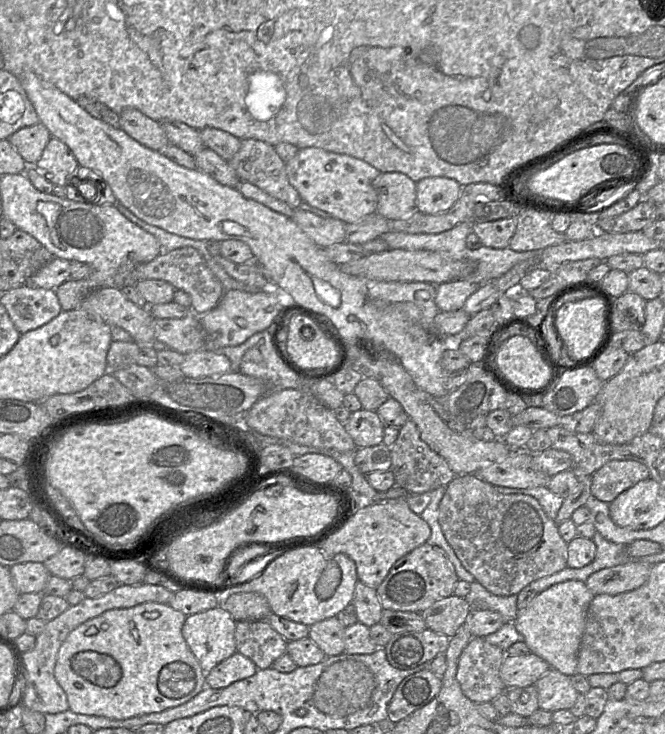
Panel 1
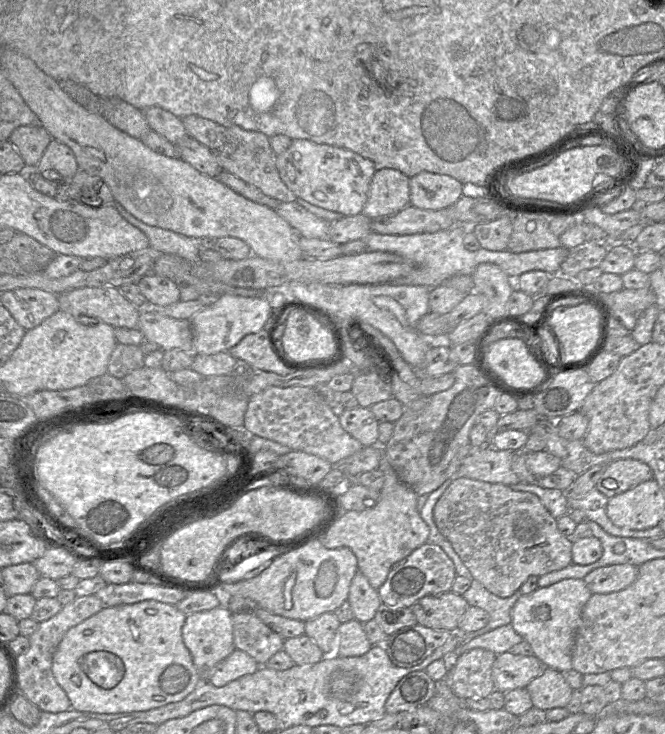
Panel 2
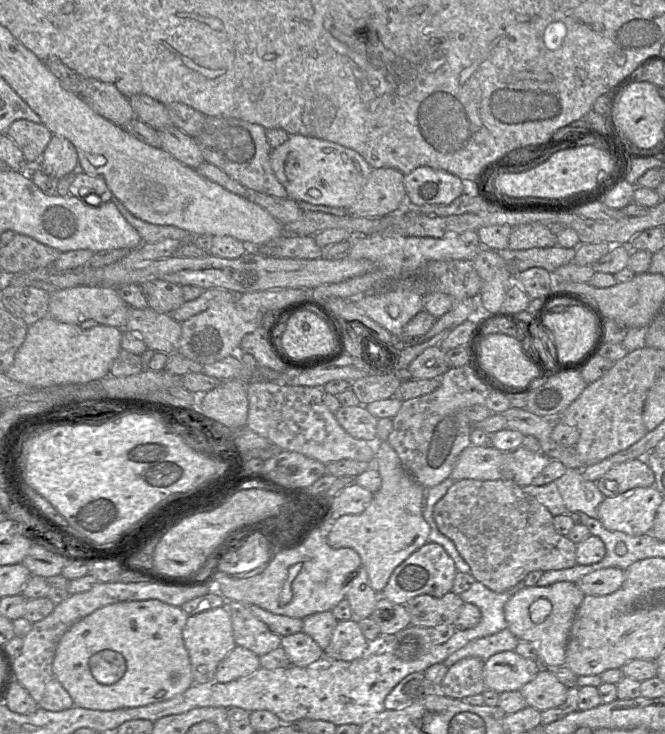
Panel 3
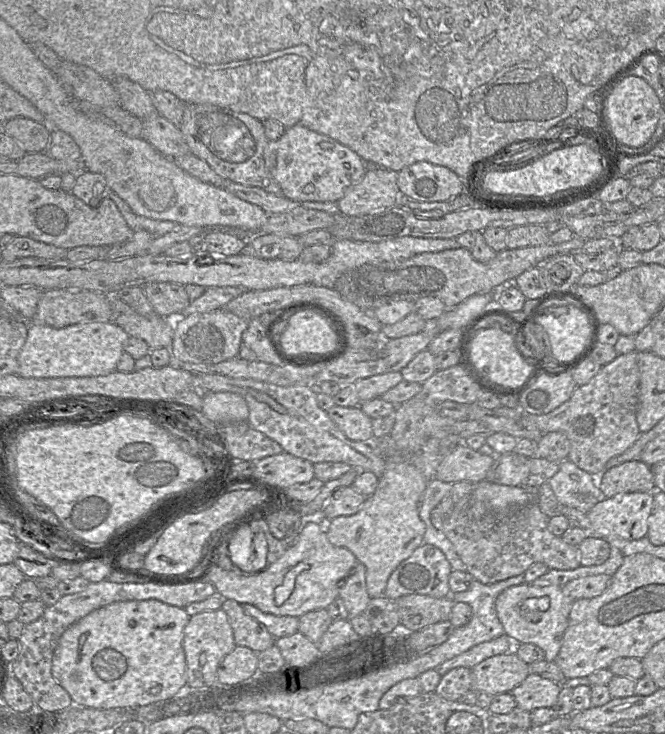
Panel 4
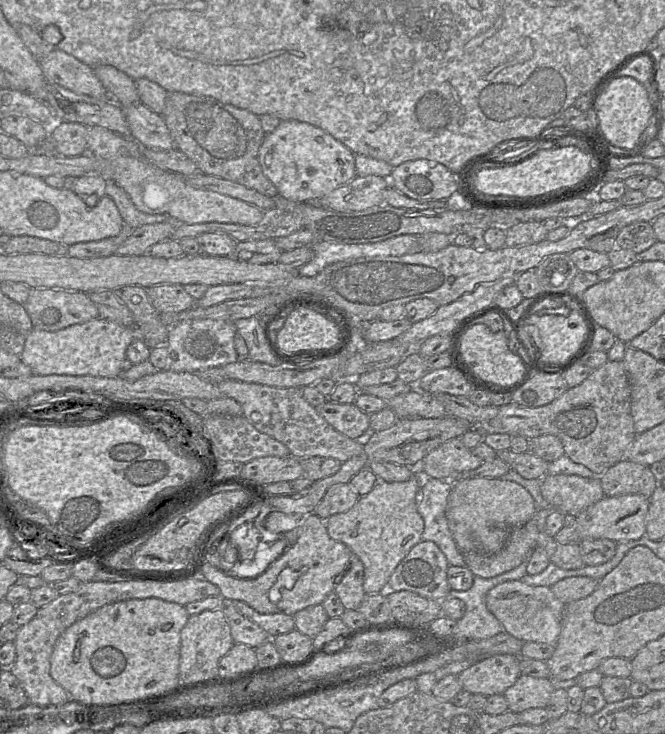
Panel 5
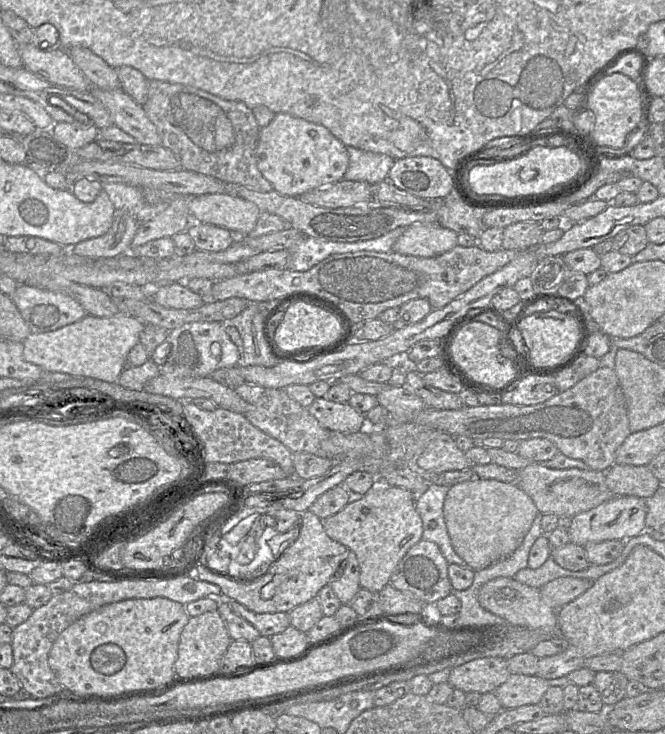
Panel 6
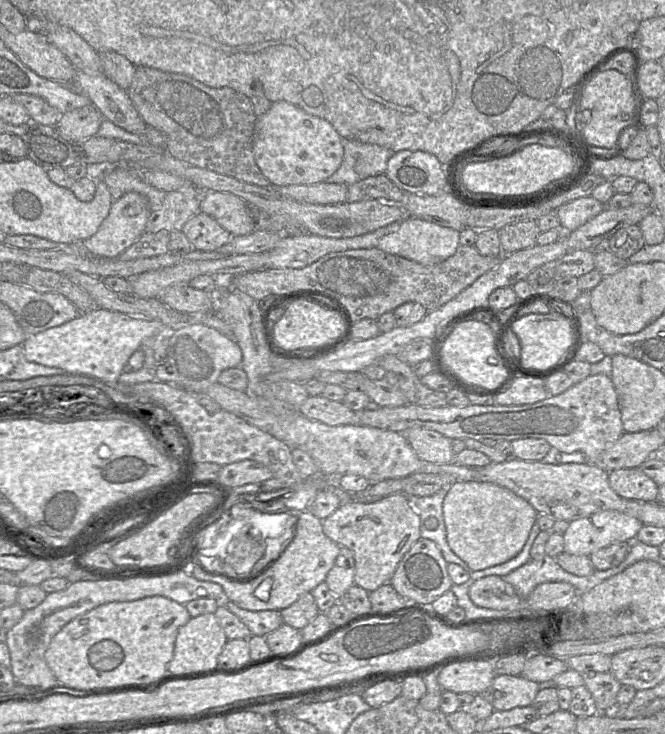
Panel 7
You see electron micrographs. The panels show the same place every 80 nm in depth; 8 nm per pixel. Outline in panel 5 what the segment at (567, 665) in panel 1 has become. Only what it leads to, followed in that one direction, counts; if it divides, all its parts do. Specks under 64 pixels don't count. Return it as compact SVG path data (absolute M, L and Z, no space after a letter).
M521 580L507 581L487 593L486 606L501 623L503 630L513 637L523 642L556 645L566 604L554 595L550 587L531 586Z

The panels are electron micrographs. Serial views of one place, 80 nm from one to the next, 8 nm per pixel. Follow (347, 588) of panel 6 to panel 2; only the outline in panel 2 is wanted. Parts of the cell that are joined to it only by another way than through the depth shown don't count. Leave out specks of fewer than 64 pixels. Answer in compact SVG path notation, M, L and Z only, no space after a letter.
M359 570L352 579L348 601L355 619L361 623L373 620L382 603L378 591L370 585L368 579Z

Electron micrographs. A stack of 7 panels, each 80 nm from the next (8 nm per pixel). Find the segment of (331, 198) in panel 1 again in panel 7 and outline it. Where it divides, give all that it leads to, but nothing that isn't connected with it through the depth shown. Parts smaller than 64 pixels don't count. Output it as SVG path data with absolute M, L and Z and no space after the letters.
M272 102L271 108L257 118L253 143L257 166L274 187L287 185L309 185L325 182L340 167L344 149L342 138L334 127L324 119L312 116L301 108L286 102Z

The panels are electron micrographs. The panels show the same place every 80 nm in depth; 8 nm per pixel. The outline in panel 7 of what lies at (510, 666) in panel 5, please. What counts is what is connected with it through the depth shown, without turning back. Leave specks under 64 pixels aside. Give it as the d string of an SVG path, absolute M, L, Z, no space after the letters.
M491 660L447 664L436 672L441 688L456 694L481 694L490 687L496 676Z

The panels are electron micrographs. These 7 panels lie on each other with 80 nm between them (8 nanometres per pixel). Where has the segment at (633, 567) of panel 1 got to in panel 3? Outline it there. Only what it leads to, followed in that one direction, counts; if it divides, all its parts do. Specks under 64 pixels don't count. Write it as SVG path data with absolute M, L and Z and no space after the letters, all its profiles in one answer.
M604 568L583 576L576 583L585 596L605 596L617 591L625 579L625 570Z

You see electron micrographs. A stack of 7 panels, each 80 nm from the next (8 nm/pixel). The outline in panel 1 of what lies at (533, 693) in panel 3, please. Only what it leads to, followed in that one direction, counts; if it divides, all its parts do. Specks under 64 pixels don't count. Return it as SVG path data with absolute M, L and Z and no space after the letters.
M551 668L539 678L534 686L538 693L538 705L541 710L550 711L570 710L578 697L570 677Z

